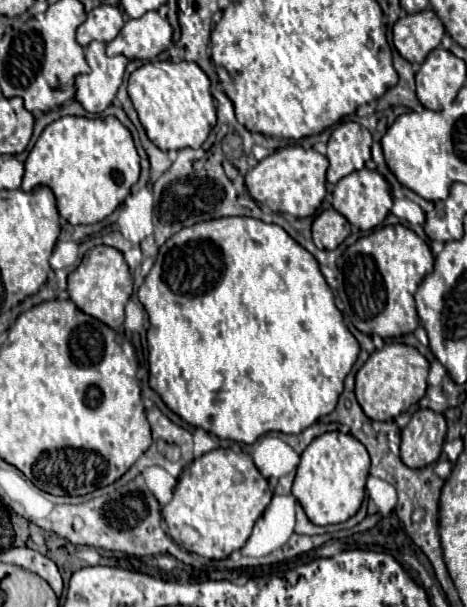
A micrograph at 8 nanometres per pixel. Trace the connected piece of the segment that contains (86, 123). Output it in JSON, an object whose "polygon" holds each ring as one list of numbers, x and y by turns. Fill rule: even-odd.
{"polygon":[[60,117,50,123,38,137,34,149,26,159,26,173,22,179,22,191,32,191,38,185,48,185,58,201,60,215,72,225,90,225,108,217,120,201,130,193,130,187,138,181,140,157,136,153,130,131,116,117]]}

